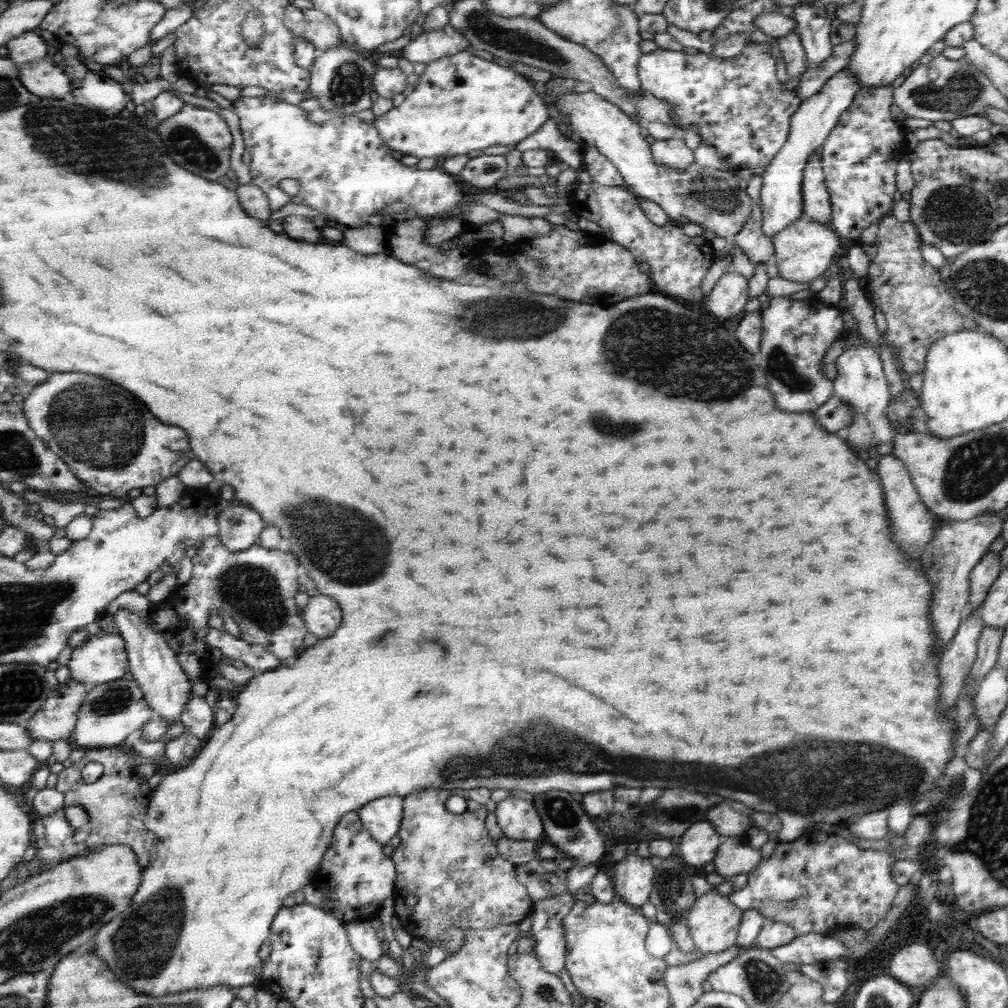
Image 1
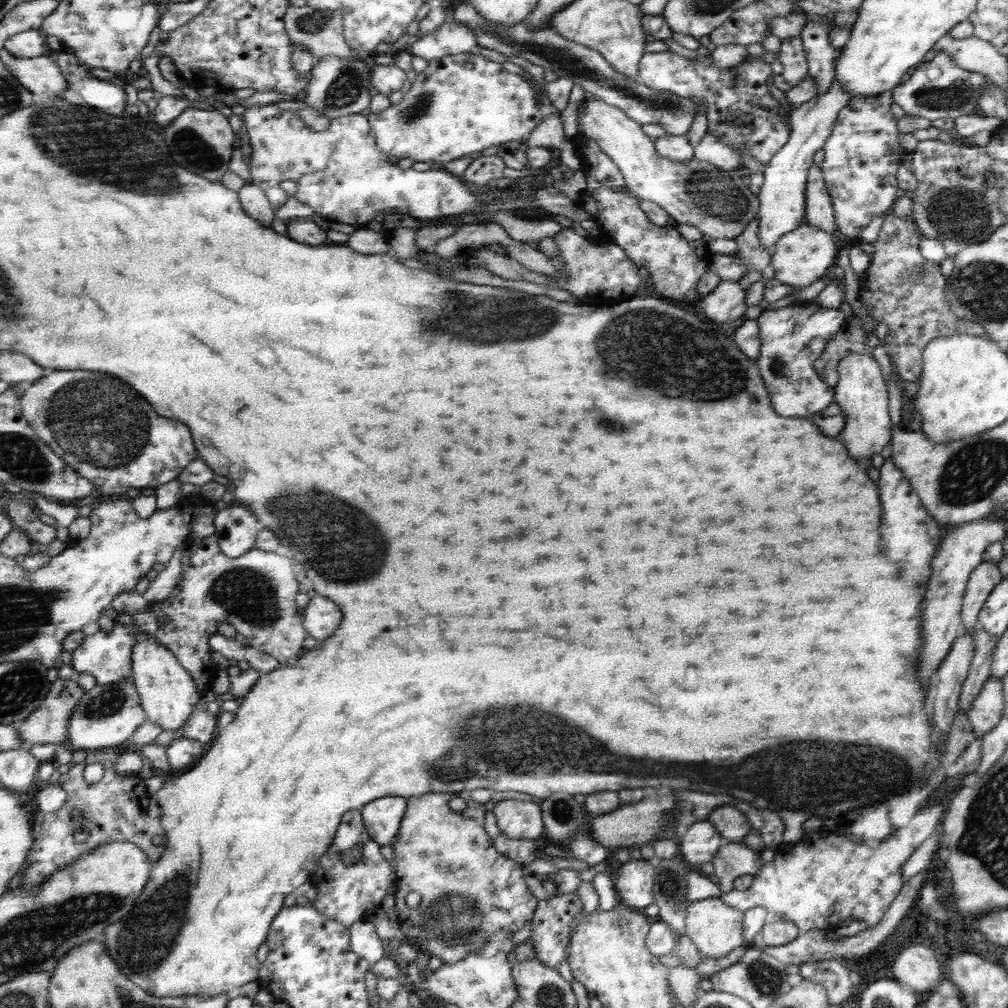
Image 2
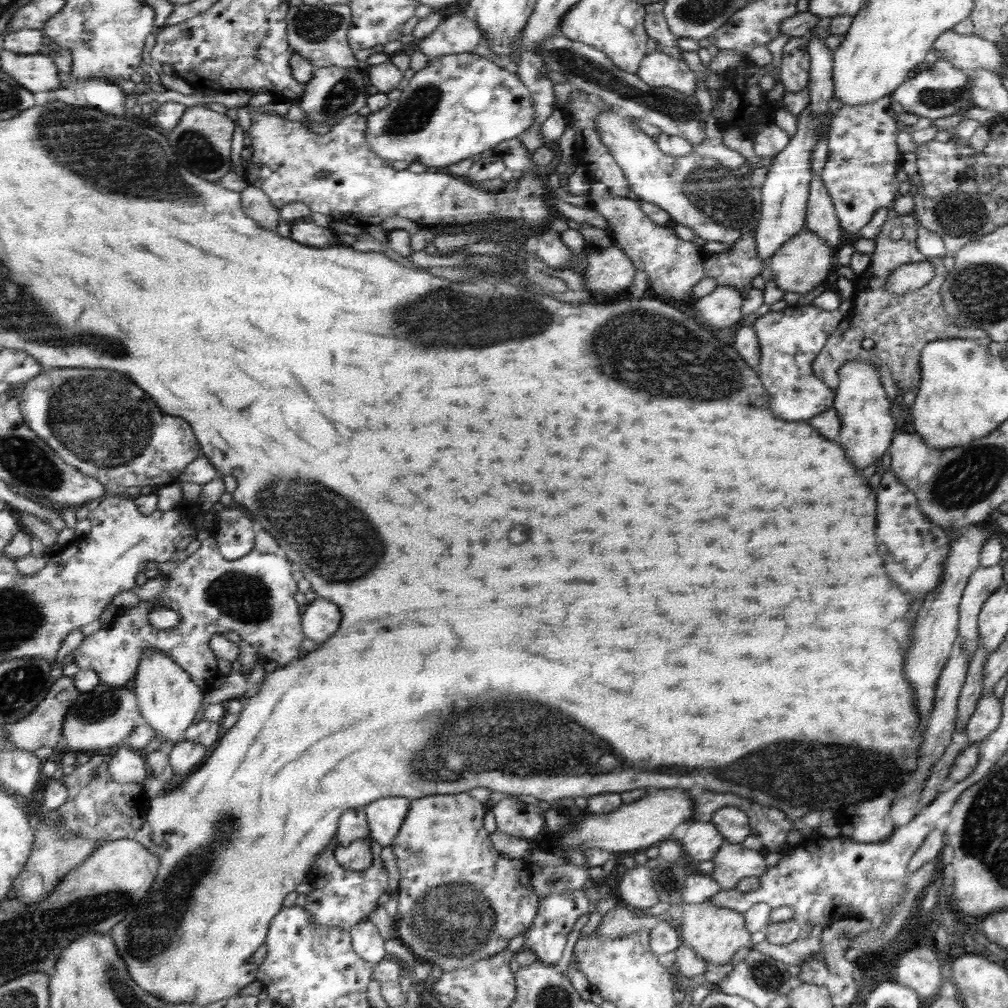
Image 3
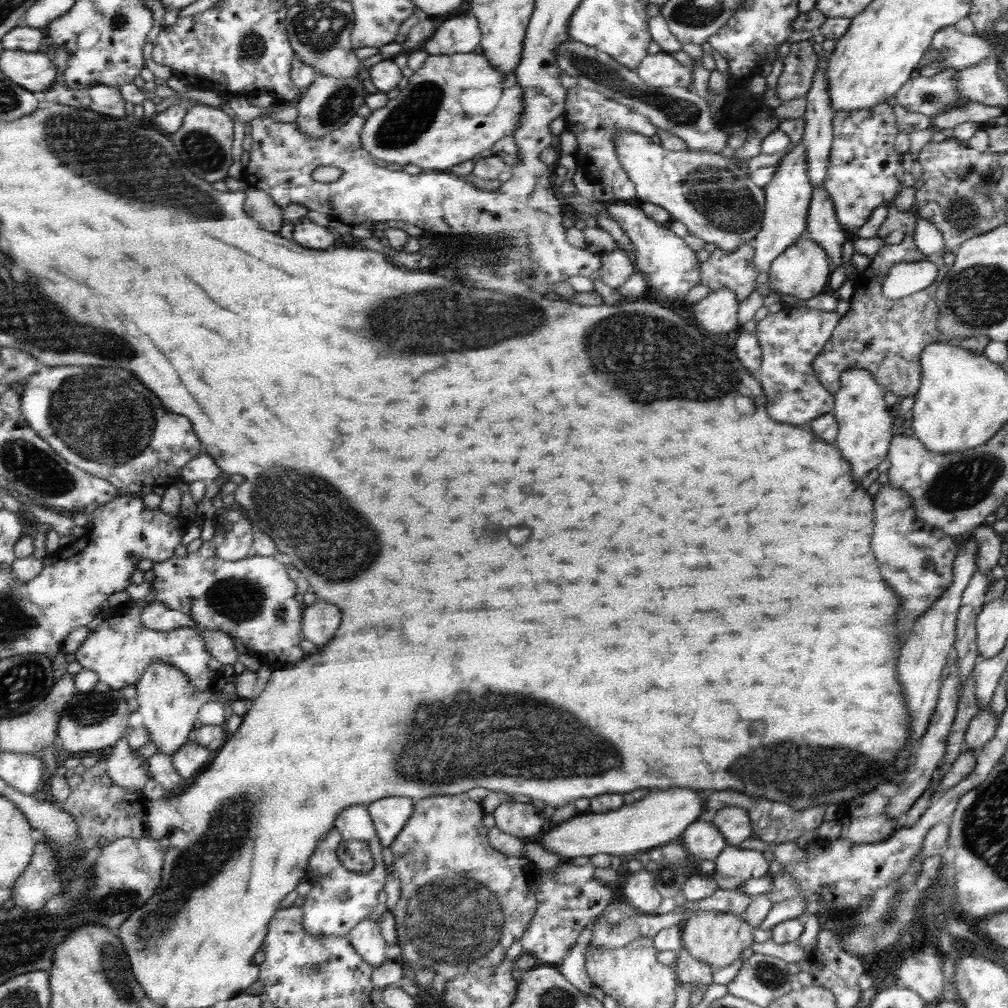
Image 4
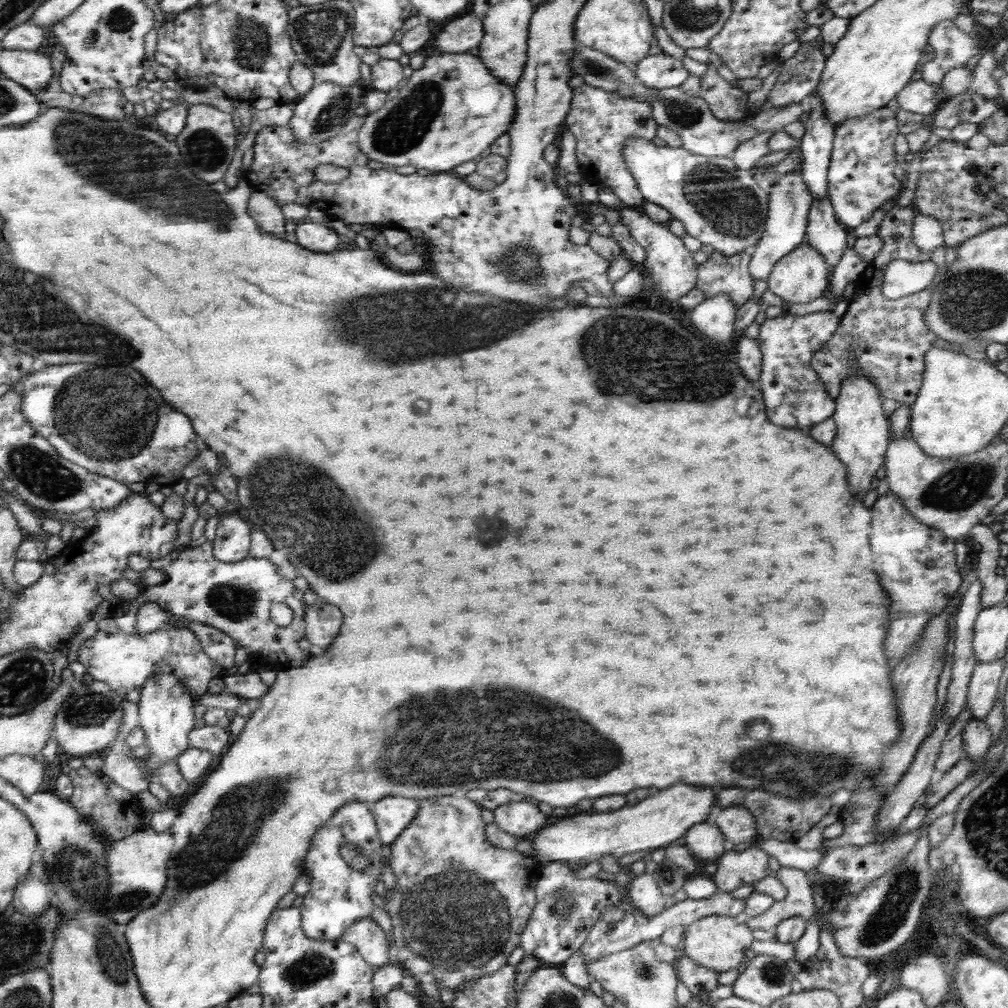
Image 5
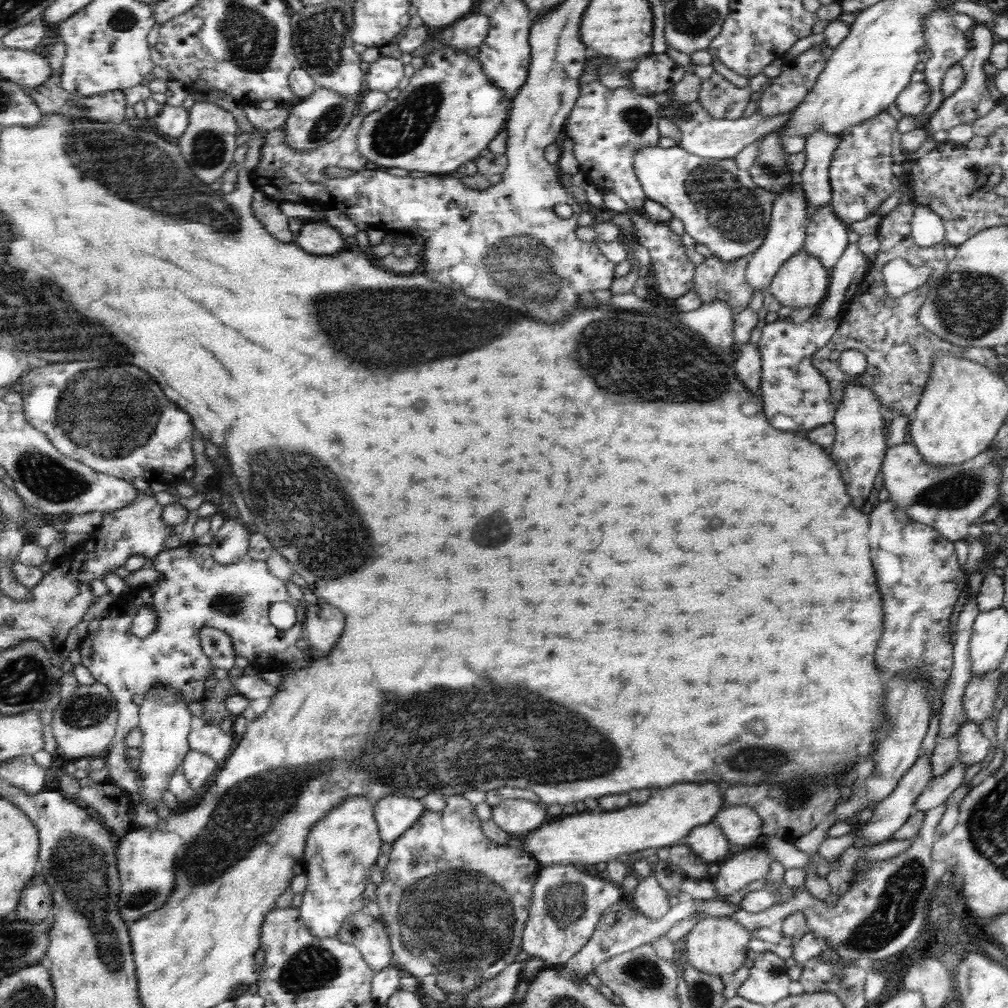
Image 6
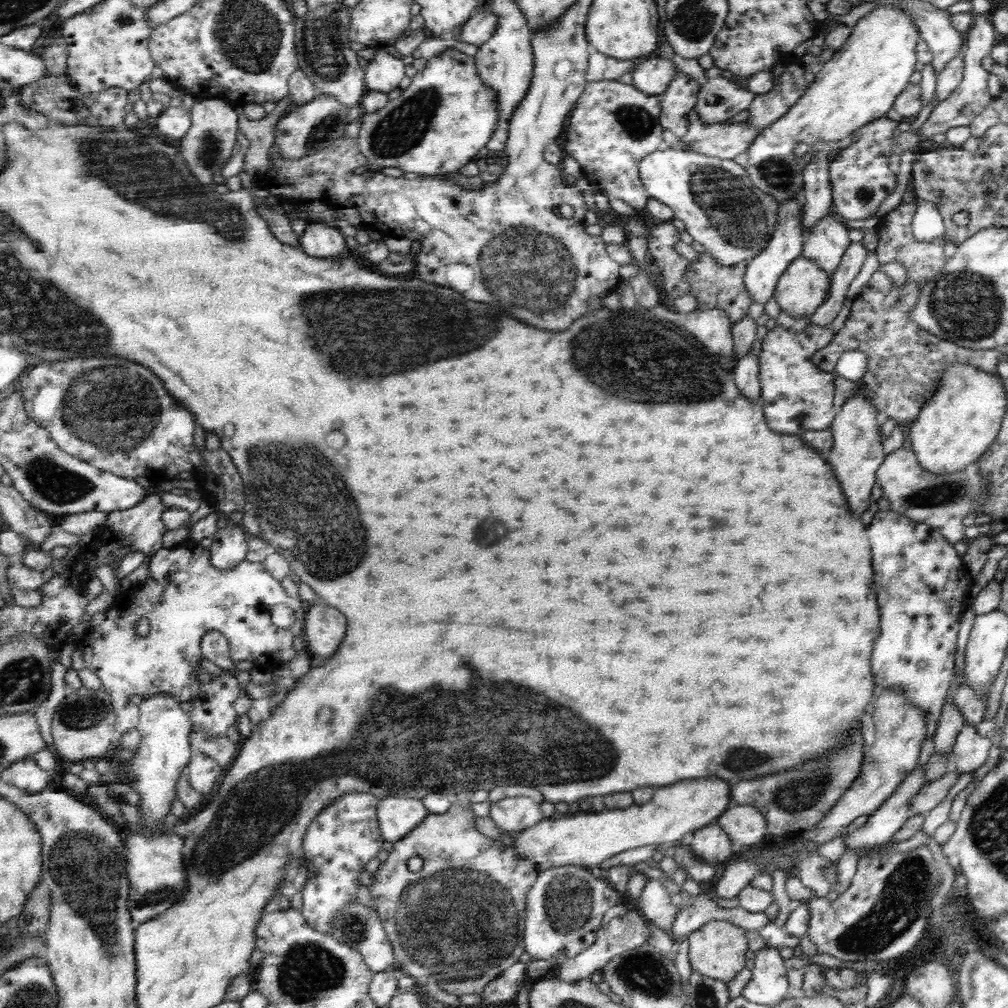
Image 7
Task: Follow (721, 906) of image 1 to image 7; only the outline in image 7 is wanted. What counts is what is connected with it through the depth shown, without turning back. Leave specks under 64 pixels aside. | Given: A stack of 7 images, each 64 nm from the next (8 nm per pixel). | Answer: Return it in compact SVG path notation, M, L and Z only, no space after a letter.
M711 920L709 924L703 924L701 928L697 928L695 932L691 932L687 936L689 940L689 964L693 968L693 972L699 972L707 978L719 980L729 984L739 970L747 968L749 962L745 958L745 952L749 950L749 942L747 942L747 934L743 928L731 924L731 922L721 922L721 920Z

